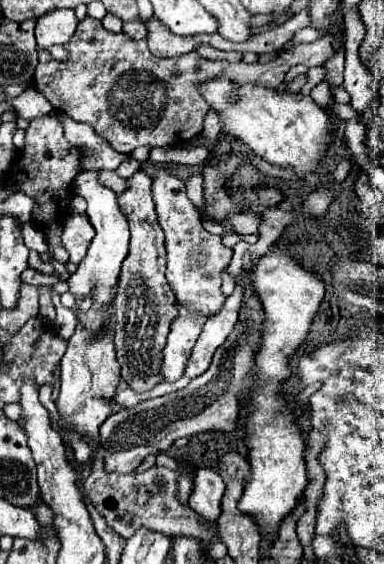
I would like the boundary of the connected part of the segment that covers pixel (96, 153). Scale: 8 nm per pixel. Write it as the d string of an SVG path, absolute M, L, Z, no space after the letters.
M59 115L59 121L65 129L65 139L81 151L81 171L101 171L101 169L117 169L123 161L131 159L131 155L123 155L111 149L111 145L97 137L89 125L73 121L69 115Z

